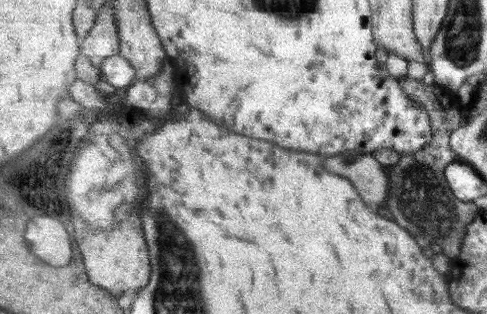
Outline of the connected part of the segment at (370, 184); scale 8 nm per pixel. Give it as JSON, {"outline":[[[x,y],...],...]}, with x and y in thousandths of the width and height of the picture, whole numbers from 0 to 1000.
{"outline":[[[713,478],[667,506],[669,541],[717,567],[749,646],[770,669],[797,631],[799,554],[766,487]]]}

